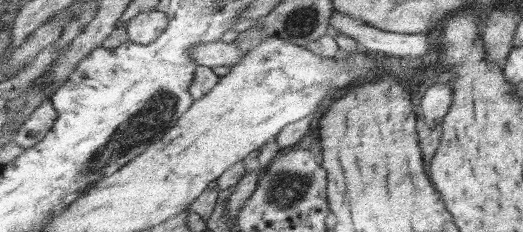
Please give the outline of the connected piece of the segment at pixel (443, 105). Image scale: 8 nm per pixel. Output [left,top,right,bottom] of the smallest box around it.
[421,82,453,129]

